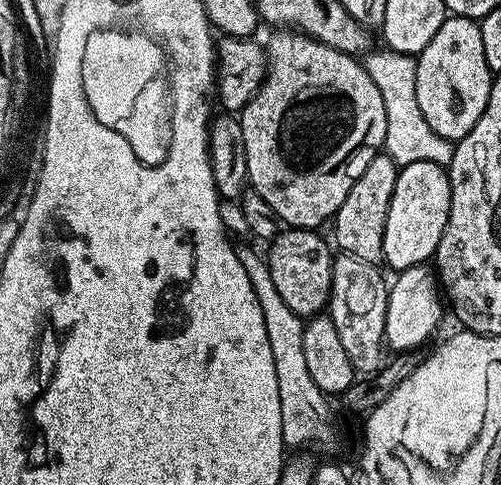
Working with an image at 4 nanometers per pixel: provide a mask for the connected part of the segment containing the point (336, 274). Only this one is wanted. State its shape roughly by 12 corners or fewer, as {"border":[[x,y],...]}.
{"border":[[343,252],[327,316],[358,374],[383,365],[389,285]]}

